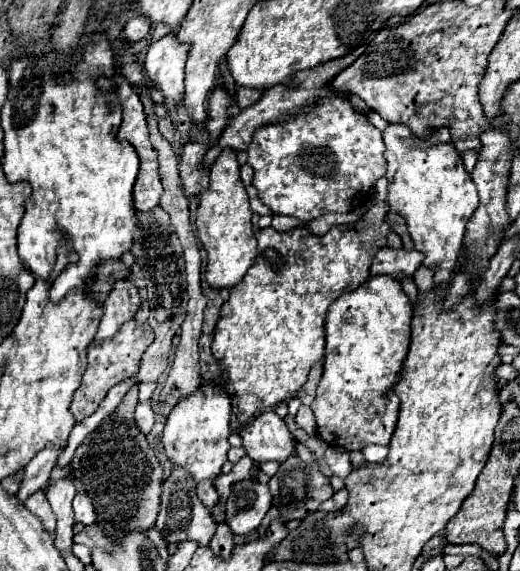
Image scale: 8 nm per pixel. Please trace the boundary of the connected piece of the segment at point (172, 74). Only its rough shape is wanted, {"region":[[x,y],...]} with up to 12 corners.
{"region":[[176,35],[148,47],[144,79],[174,111],[184,95],[188,47]]}

